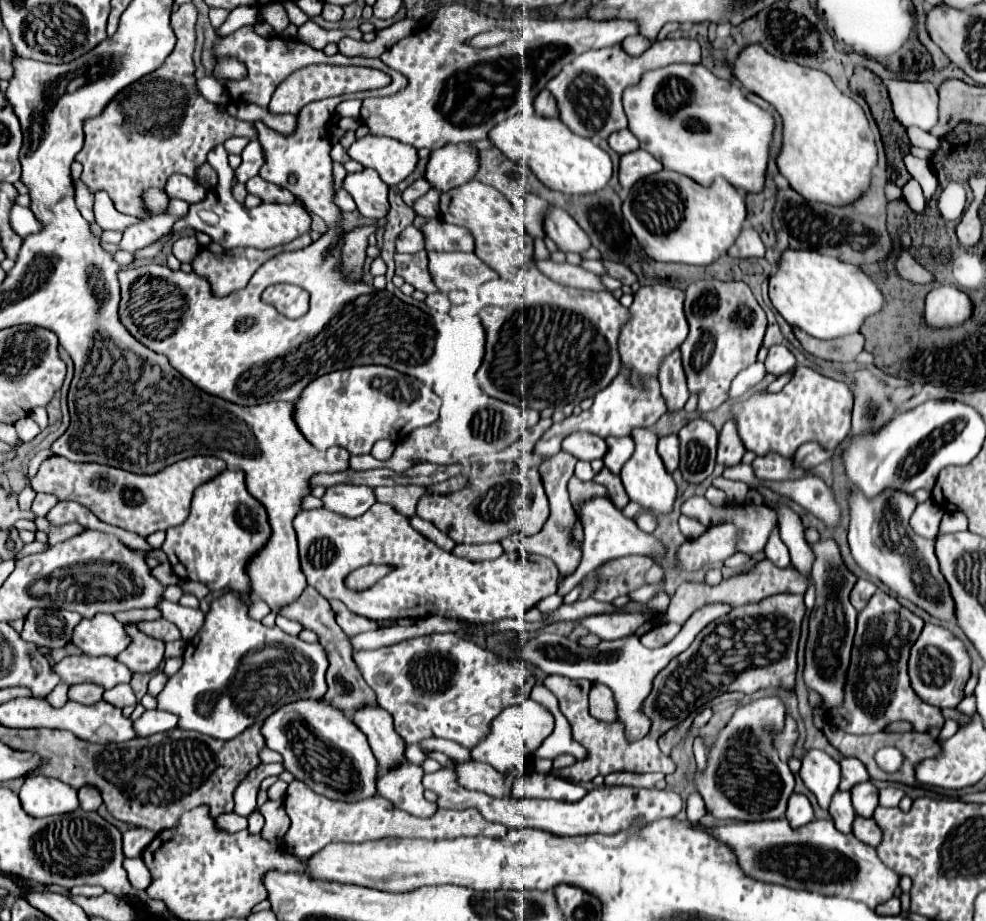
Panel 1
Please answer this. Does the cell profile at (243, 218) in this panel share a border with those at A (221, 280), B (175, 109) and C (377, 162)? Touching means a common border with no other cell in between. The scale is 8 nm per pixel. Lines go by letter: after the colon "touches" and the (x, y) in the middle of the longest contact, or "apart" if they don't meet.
A: touches (257, 247)
B: touches (211, 149)
C: apart

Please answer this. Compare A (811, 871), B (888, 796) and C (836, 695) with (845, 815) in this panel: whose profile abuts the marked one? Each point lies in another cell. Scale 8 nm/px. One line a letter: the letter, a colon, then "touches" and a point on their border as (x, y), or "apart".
A: touches (839, 830)
B: apart
C: apart

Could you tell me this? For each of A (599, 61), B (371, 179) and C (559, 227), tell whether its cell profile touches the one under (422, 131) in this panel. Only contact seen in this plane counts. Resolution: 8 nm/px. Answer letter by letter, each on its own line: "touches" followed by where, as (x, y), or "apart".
A: touches (577, 57)
B: apart
C: apart

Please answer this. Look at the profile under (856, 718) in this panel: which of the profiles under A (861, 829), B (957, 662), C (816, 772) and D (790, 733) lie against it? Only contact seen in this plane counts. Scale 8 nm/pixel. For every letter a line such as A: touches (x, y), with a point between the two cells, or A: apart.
A: apart
B: touches (909, 677)
C: apart
D: apart

